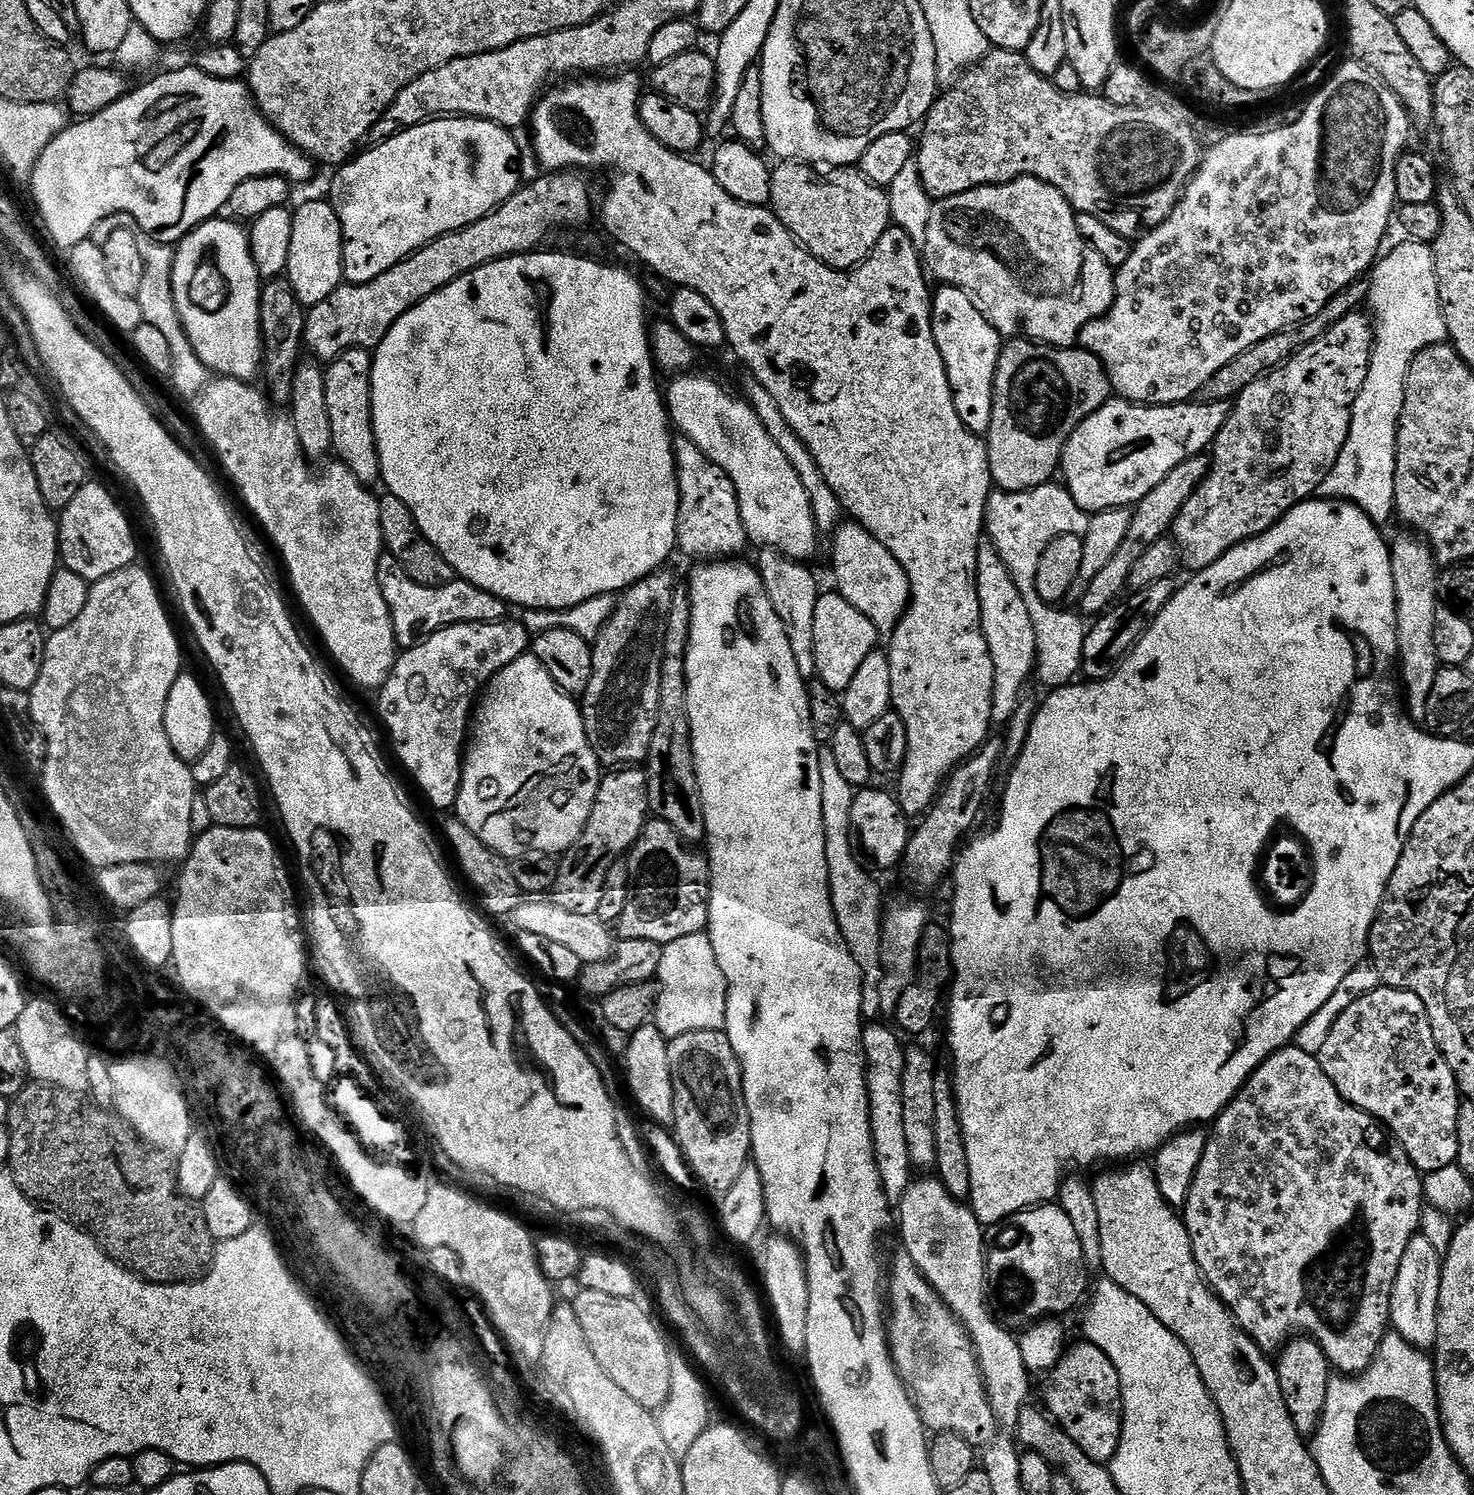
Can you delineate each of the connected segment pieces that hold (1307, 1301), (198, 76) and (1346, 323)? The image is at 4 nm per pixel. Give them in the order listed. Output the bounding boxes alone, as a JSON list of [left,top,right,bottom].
[[1182,1046,1426,1374],[30,66,314,250],[1170,312,1374,574]]

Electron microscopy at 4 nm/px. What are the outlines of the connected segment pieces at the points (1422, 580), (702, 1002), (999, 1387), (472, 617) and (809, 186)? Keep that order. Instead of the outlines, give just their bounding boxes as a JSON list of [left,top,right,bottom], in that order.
[[1390,535,1442,722],[653,931,728,1039],[898,1178,1030,1429],[378,554,510,650],[770,162,892,270]]

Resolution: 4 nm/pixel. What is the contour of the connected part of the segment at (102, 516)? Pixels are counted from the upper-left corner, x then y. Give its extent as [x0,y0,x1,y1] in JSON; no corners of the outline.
[58,482,136,582]

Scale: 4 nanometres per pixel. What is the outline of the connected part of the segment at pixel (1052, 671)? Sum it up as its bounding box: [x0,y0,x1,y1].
[986,482,1090,690]

